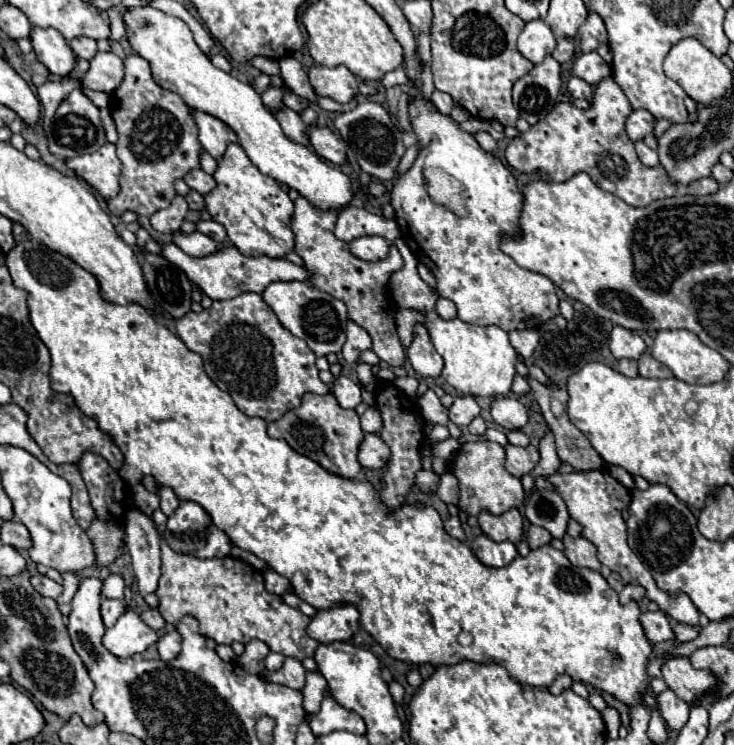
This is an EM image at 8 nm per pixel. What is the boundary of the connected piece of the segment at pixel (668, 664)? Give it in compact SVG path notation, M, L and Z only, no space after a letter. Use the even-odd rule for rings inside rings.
M669 658L661 666L667 686L685 702L693 704L705 690L715 688L717 680L707 670L695 670L689 658Z

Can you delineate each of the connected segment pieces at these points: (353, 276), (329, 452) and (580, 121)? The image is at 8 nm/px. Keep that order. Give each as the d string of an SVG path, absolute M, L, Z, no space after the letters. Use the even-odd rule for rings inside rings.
M299 196L295 200L291 230L295 234L295 252L303 258L305 268L311 270L311 274L313 274L309 284L343 300L347 304L349 318L353 322L357 322L359 326L363 326L369 332L369 336L373 338L373 352L389 366L403 366L405 350L403 350L397 330L395 330L397 306L389 294L389 278L393 272L403 268L403 258L395 246L389 248L389 256L385 260L367 262L367 260L355 258L347 250L347 244L343 240L335 238L335 234L333 234L335 222L337 222L337 212L317 210L303 196Z
M333 392L325 396L305 394L303 404L295 410L289 410L283 418L279 418L279 422L271 422L267 432L271 438L287 440L293 450L303 456L309 456L311 460L319 462L321 466L339 476L357 478L357 474L361 472L361 464L357 460L357 452L363 442L359 414L355 410L341 408Z
M609 76L597 84L587 110L571 102L559 102L543 122L537 122L525 134L511 140L511 146L505 150L507 162L519 172L541 172L551 182L565 182L579 172L587 172L599 188L619 196L631 206L647 206L653 200L675 196L677 182L667 170L661 164L645 166L639 160L625 132L625 122L631 112L633 108L627 96Z

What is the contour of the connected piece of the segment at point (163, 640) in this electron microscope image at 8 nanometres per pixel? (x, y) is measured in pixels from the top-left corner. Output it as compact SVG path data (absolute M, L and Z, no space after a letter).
M177 630L173 632L167 632L159 638L159 654L161 654L161 660L169 662L173 658L177 658L181 652L181 634Z

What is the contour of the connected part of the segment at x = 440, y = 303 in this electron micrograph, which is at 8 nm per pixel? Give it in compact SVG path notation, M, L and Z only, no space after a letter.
M439 298L437 300L437 312L443 320L451 320L457 316L457 308L447 300L447 298Z

